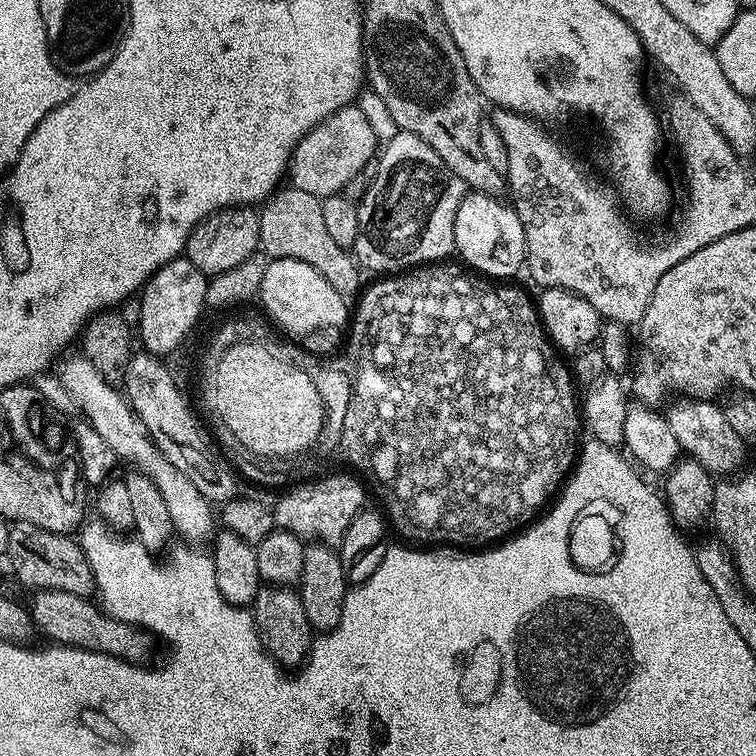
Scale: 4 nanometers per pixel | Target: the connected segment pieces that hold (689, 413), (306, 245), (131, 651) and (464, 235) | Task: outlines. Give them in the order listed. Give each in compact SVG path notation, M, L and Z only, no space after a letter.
M680 398L677 401L677 404L667 405L666 415L670 430L674 430L674 438L678 438L681 449L717 477L724 478L735 473L739 469L736 467L744 460L746 441L731 428L723 407L712 400Z
M284 187L273 192L259 209L259 251L274 260L294 258L298 262L306 262L306 266L314 266L314 270L318 270L318 274L322 274L322 278L326 278L340 296L355 297L362 288L361 265L349 249L338 246L338 242L330 238L330 230L326 230L326 222L322 219L321 197L306 194L306 190Z
M45 588L33 591L31 596L32 621L36 624L36 631L41 637L49 636L47 639L57 644L66 644L70 648L85 648L101 656L111 656L117 661L147 661L150 638L144 629L137 624L115 620L113 616L97 607L89 597L66 594L66 590Z
M469 191L462 198L458 206L458 214L454 218L454 238L456 239L456 252L472 268L485 272L485 277L512 276L516 271L523 269L526 264L526 224L508 204L503 204L503 199L487 196L481 192Z

